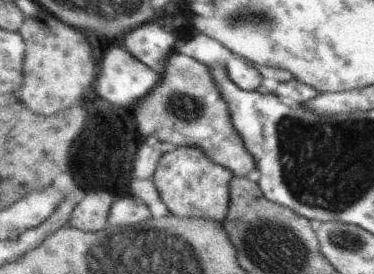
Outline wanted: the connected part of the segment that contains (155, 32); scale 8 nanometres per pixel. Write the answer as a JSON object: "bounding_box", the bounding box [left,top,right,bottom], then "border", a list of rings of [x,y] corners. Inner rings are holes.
{"bounding_box":[126,23,176,75],"border":[[[146,23],[146,26],[130,31],[126,36],[126,46],[137,59],[164,75],[167,71],[166,60],[176,50],[176,36],[160,24]]]}

